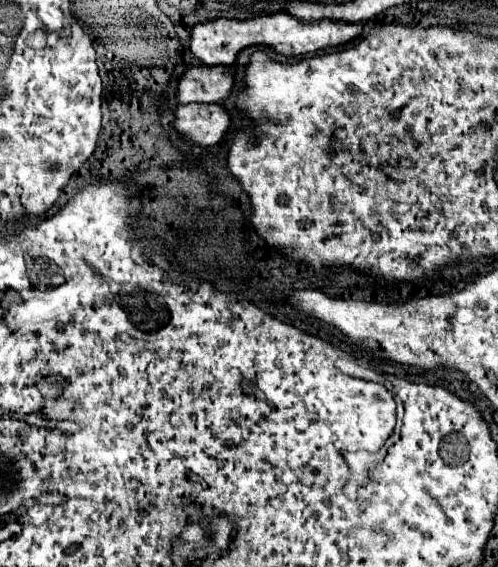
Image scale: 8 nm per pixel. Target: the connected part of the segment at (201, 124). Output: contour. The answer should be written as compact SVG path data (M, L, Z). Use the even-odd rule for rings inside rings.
M182 104L176 110L176 130L194 144L218 144L228 128L230 114L222 104Z

